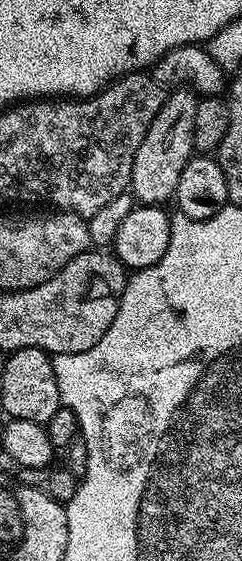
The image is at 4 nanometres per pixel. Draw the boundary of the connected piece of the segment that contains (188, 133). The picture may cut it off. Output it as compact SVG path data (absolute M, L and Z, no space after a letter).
M176 87L165 96L158 115L154 115L154 123L146 131L146 139L142 139L142 147L134 155L134 171L130 192L142 205L159 205L171 202L176 195L178 178L186 168L186 163L194 155L194 107L198 97L191 88Z

